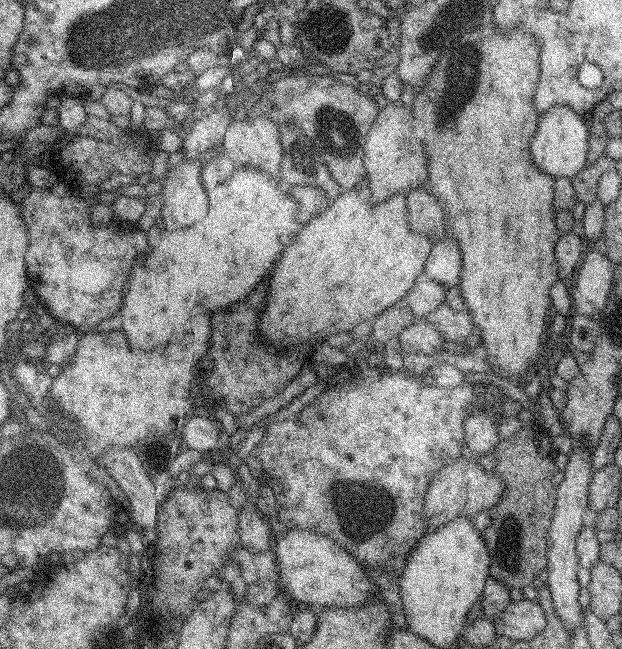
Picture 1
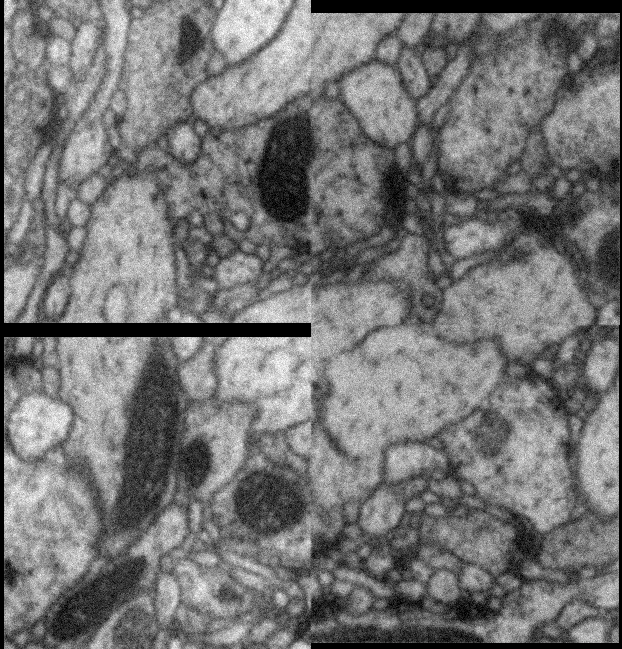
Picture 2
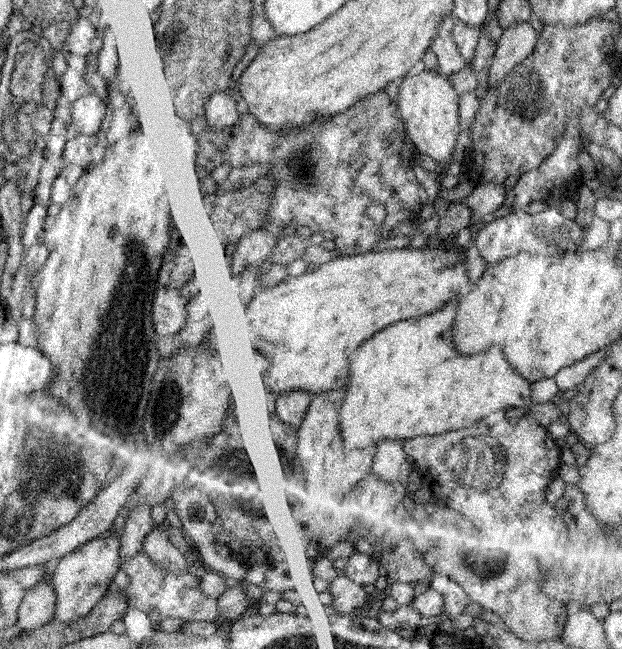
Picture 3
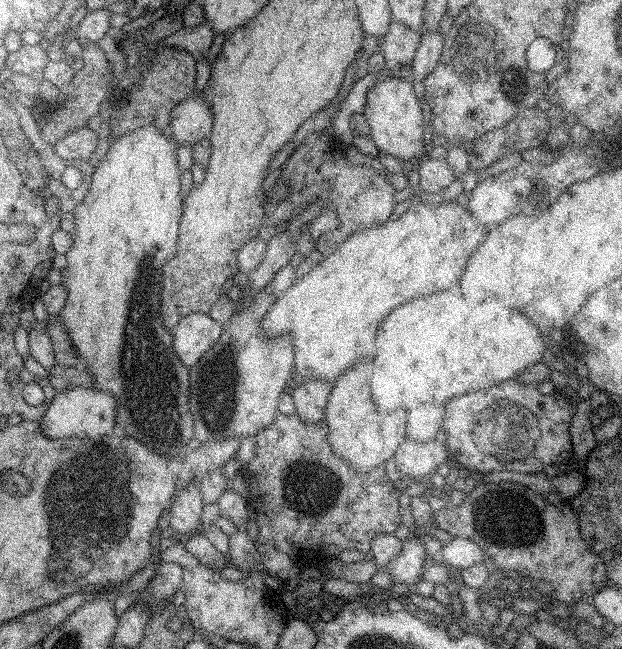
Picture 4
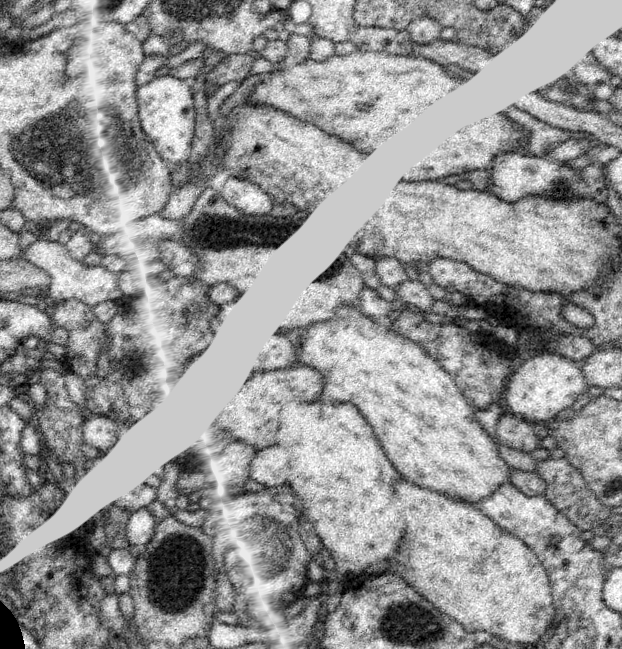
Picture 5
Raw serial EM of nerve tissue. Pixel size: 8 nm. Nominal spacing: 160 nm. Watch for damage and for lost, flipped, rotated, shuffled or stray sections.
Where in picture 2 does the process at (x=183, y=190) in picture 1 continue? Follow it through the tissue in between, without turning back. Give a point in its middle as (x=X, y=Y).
(x=407, y=461)

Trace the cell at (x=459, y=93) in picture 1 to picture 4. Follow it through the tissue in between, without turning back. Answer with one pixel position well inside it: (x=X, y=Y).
(x=126, y=230)

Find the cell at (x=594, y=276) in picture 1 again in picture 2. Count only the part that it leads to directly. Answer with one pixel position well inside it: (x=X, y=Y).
(x=13, y=288)

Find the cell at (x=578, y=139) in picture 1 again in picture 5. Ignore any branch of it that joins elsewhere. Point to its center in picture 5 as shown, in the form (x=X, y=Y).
(x=164, y=105)

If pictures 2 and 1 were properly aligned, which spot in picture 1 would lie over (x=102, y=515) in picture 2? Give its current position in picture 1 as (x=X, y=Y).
(x=479, y=88)

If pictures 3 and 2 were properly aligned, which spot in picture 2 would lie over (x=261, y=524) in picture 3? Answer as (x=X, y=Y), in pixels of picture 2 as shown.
(x=291, y=536)

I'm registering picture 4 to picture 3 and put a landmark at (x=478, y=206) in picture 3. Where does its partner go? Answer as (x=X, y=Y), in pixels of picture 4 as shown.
(x=447, y=181)

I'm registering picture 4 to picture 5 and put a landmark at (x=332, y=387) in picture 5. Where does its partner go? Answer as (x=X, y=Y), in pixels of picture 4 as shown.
(x=375, y=323)

